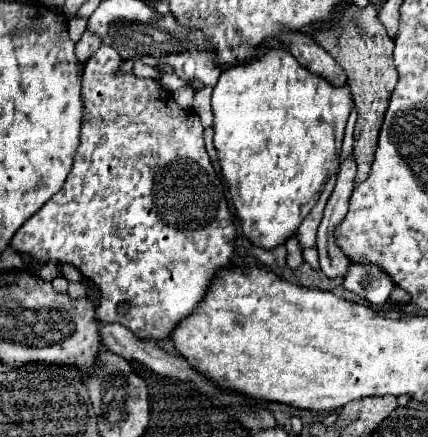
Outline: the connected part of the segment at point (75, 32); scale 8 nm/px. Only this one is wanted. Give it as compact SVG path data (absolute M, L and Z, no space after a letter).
M78 18L78 20L72 20L72 22L68 24L68 32L70 32L74 44L80 40L80 36L84 34L84 30L86 30L86 20L80 20L80 18Z

